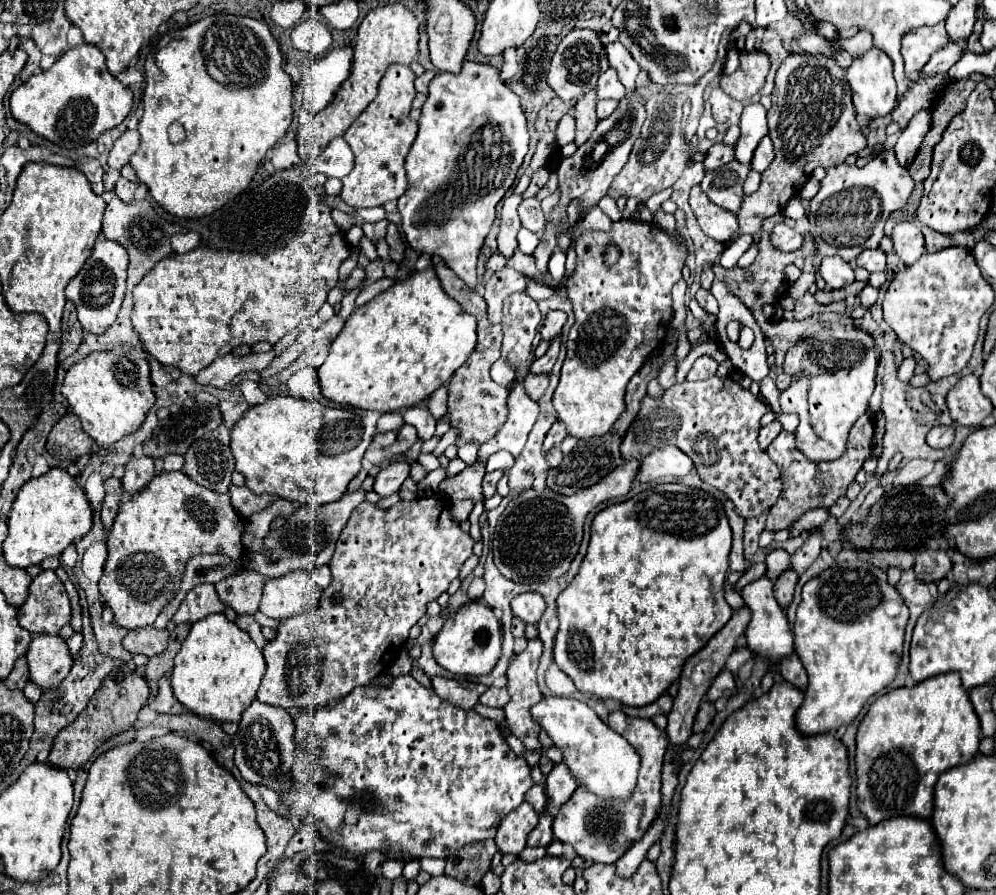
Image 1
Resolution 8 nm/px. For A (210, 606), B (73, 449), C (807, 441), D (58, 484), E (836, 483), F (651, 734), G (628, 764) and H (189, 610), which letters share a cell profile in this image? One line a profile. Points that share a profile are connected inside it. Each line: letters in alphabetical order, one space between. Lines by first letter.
A H
B
C
D
E
F
G

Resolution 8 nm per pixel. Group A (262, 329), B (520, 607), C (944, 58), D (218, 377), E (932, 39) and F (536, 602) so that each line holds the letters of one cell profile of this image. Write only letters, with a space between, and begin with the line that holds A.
A
B F
C
D
E

